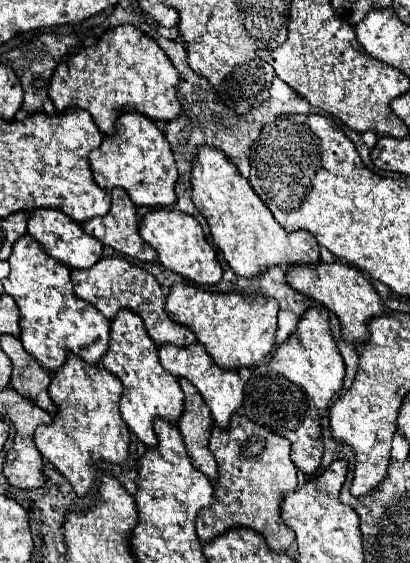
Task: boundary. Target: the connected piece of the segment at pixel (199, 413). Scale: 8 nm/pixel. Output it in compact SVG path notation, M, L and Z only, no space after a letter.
M181 378L179 384L181 384L181 390L185 392L185 412L177 422L177 426L185 440L187 452L193 460L193 466L201 470L211 482L215 482L217 464L209 450L209 438L211 438L211 426L213 426L211 412L203 402L201 394L195 390L195 386L189 380Z

